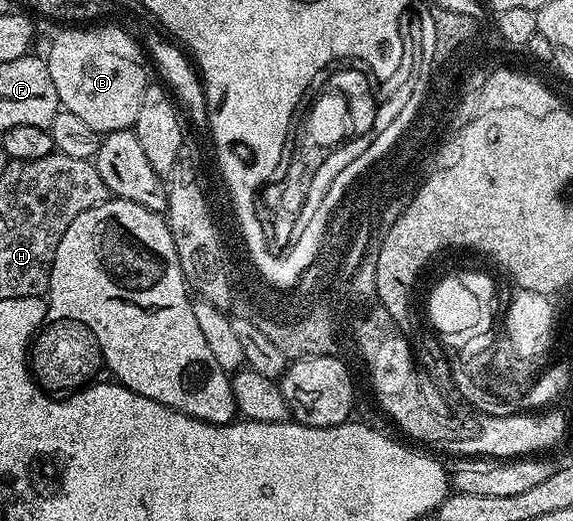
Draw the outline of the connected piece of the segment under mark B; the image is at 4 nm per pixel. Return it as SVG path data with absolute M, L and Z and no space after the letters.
M73 25L54 34L47 56L51 81L55 81L57 102L76 113L98 133L127 131L136 124L143 93L149 88L151 76L145 68L147 55L121 27Z

